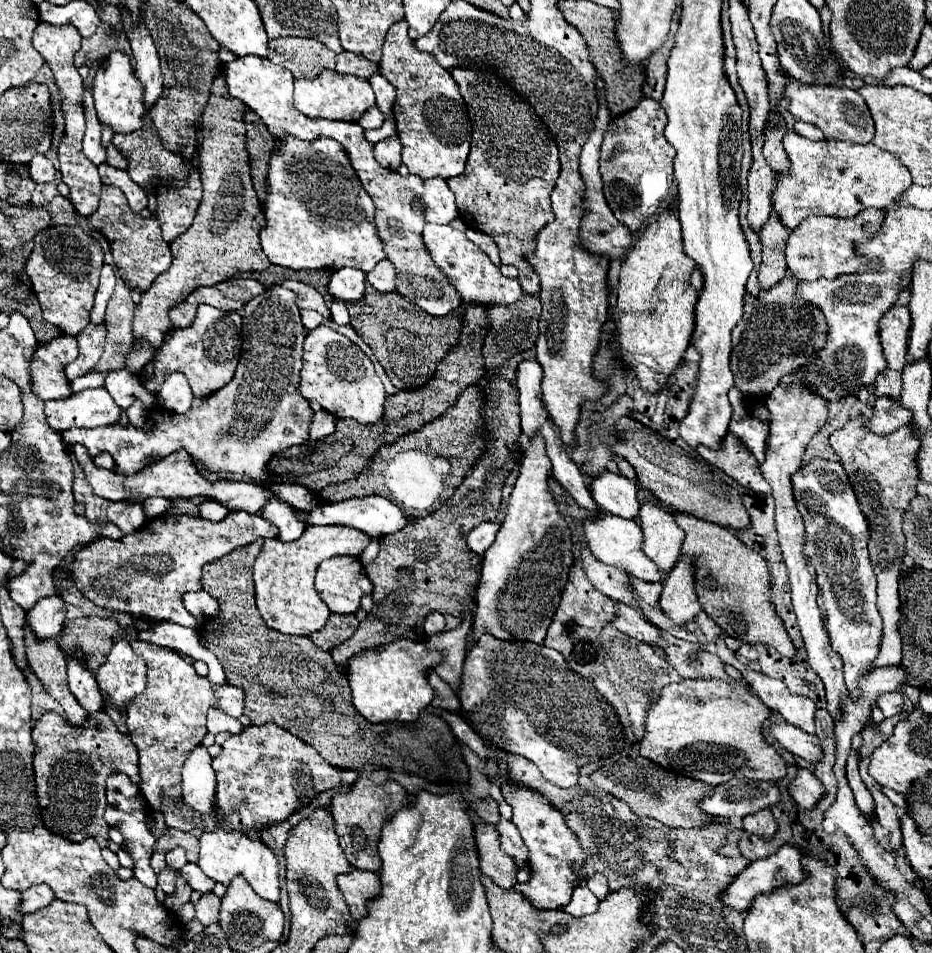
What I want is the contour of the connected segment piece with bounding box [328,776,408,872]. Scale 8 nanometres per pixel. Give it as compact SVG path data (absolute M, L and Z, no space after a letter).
M360 776L348 788L348 792L342 792L342 794L332 796L332 802L330 802L330 808L328 810L330 810L332 818L334 818L340 846L342 846L348 862L354 868L370 870L370 872L378 872L380 870L380 858L378 858L376 846L378 846L378 840L380 840L382 824L384 824L384 820L388 816L392 816L406 802L408 802L406 790L396 780L386 780L380 786L376 786L366 776Z

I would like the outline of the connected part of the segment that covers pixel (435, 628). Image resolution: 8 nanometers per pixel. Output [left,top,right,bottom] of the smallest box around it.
[424,612,444,634]

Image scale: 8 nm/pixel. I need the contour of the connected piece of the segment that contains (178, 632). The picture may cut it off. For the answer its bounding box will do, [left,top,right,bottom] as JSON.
[138,620,226,686]

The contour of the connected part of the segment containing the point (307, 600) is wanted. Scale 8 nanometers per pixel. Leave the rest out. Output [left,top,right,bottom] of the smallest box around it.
[254,526,370,636]

